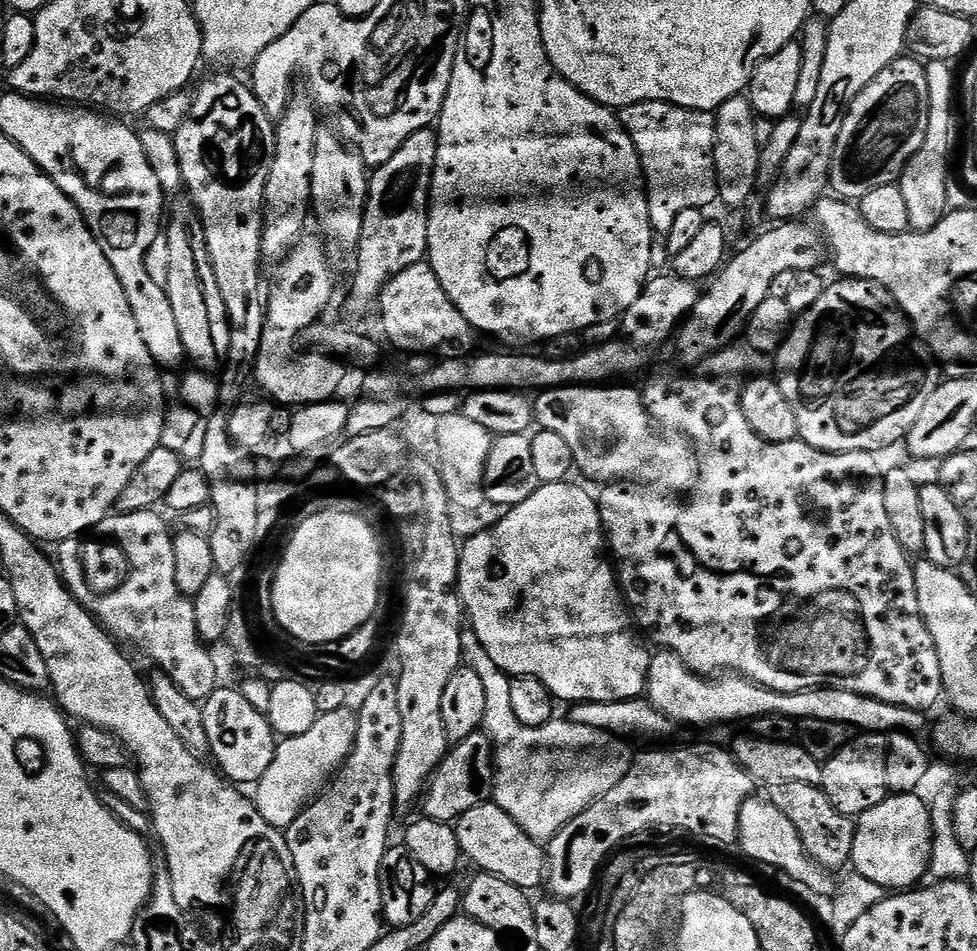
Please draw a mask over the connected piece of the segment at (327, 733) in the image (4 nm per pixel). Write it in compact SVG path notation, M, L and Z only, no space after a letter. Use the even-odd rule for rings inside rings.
M345 706L323 712L317 717L314 726L310 726L310 730L304 734L285 737L277 745L274 760L254 788L256 809L266 822L275 828L286 830L343 767L357 734L356 712L350 709L351 707Z

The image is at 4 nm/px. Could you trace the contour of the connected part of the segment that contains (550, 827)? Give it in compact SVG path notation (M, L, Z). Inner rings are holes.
M461 627L460 642L463 663L474 670L474 674L478 674L482 687L486 690L482 728L492 741L494 753L494 803L506 810L506 814L510 814L510 818L514 818L514 822L518 822L518 826L522 826L522 830L530 834L530 838L541 842L553 840L562 826L569 824L575 816L582 814L582 810L614 790L614 786L618 786L618 782L626 778L634 759L633 753L628 753L629 745L621 737L614 736L611 732L594 730L590 726L578 726L567 718L553 718L542 726L522 726L522 722L514 718L514 710L510 710L510 679L492 661L490 654L486 654L482 642L478 642L478 634L474 634L471 627Z

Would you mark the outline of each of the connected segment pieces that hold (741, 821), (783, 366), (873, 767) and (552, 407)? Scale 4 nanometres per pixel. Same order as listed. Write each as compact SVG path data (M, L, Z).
M750 798L742 806L738 814L738 848L741 848L752 860L765 864L768 868L777 868L784 876L789 876L796 884L809 888L816 896L831 897L834 891L834 880L831 880L829 873L820 865L813 863L806 854L798 832L794 830L794 824L778 806L774 806L767 798Z
M840 278L837 281L837 284L829 283L825 287L822 298L818 298L818 302L814 302L814 306L810 306L810 310L803 312L799 319L791 325L788 335L784 338L784 343L780 345L774 356L777 372L775 372L775 375L778 377L782 394L786 394L786 402L790 402L790 407L794 410L794 419L798 422L798 437L805 444L823 452L871 452L880 454L883 448L892 448L899 440L901 443L914 426L914 422L918 422L918 414L922 414L927 400L930 399L930 394L934 394L934 390L942 382L942 375L940 376L942 368L928 345L916 335L912 325L908 322L907 316L901 312L896 304L896 299L878 282L855 278Z
M860 734L849 739L838 754L823 761L822 778L819 787L824 789L826 798L838 810L838 814L859 818L863 812L887 800L890 793L886 786L886 746L888 736L884 734Z
M612 386L545 388L534 400L535 423L545 432L559 434L570 446L578 472L592 480L659 486L668 494L695 488L696 452L686 437L669 434L652 423L639 387L608 387Z

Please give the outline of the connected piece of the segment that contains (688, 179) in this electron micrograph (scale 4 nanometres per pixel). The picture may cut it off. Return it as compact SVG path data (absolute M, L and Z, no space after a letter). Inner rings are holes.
M647 100L619 109L620 125L630 134L640 155L642 180L648 183L648 213L653 233L667 234L670 226L678 219L682 210L690 208L707 209L707 204L716 204L716 172L714 166L715 118L710 112L695 112L682 106L674 106L657 100Z

